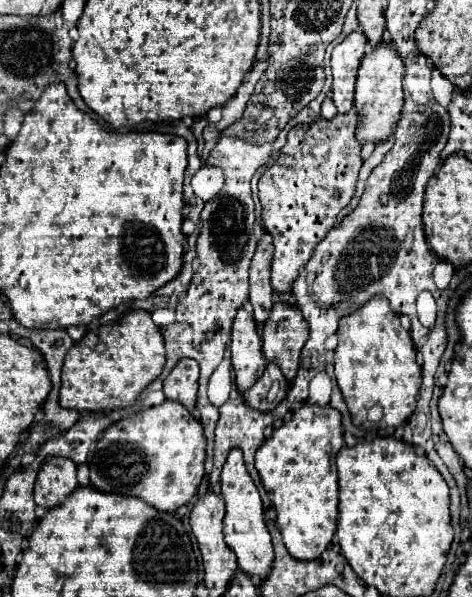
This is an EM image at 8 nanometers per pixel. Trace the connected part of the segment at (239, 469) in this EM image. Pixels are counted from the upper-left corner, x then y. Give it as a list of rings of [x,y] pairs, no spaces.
[[[231,451],[231,455],[227,457],[227,463],[223,467],[221,495],[225,501],[225,509],[227,509],[225,523],[223,523],[225,543],[237,555],[239,569],[249,577],[257,575],[259,579],[267,579],[271,573],[271,567],[273,567],[273,559],[275,559],[271,535],[269,535],[265,519],[263,519],[263,503],[261,503],[259,491],[245,469],[243,455],[237,451]]]

